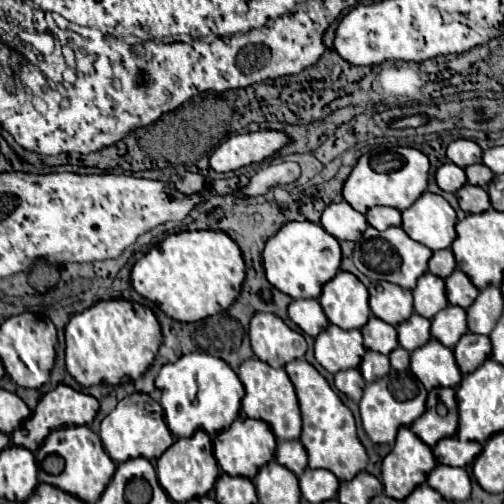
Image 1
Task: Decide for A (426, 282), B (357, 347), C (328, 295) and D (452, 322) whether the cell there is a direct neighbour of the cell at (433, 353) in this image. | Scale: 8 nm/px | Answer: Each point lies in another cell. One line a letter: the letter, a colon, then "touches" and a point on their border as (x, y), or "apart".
A: apart
B: apart
C: apart
D: touches (442, 343)

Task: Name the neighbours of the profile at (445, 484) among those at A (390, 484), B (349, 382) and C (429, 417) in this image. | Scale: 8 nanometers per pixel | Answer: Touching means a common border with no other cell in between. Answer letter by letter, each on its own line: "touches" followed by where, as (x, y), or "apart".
A: touches (430, 472)
B: apart
C: apart

